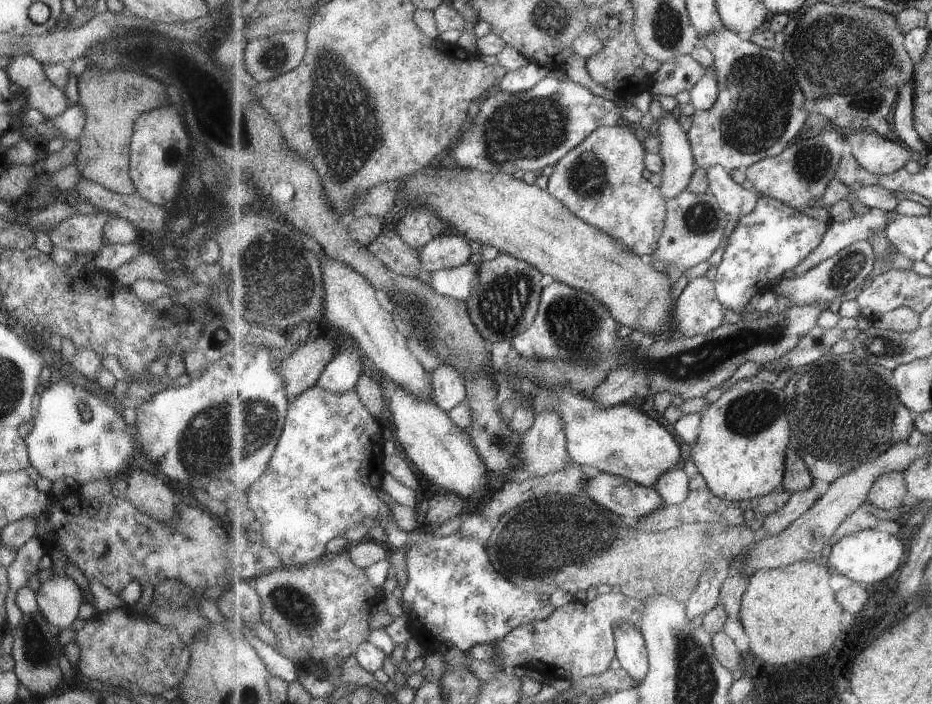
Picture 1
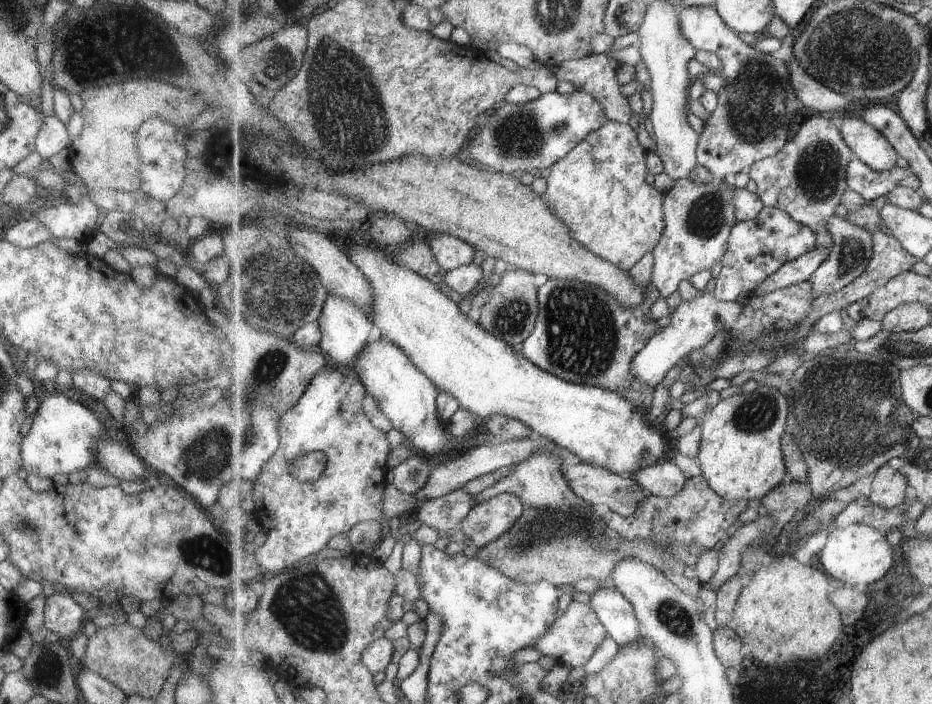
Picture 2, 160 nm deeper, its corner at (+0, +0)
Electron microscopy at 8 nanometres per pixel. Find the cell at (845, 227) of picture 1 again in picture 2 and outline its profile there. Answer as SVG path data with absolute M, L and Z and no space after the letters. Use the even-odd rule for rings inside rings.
M816 247L798 259L784 264L777 272L768 276L760 286L757 286L753 292L754 296L766 295L781 287L809 283L811 275L827 260L830 250Z

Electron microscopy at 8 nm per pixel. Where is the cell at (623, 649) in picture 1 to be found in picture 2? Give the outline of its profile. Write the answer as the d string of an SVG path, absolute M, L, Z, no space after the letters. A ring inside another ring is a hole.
M600 586L590 595L589 603L596 609L608 636L612 637L618 646L640 643L641 628L635 616L635 608L621 592L611 586Z

